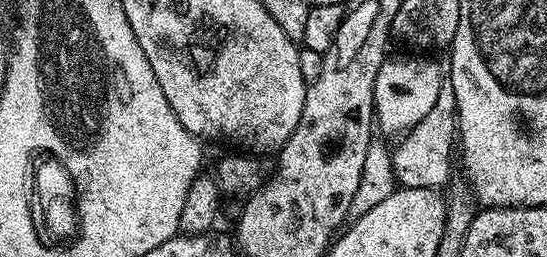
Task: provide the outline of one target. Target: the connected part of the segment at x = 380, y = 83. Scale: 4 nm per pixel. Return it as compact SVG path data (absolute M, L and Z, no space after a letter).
M402 52L399 58L387 57L380 72L376 72L374 85L374 116L379 131L386 134L405 135L424 116L428 116L440 88L444 85L444 66L434 56L419 56L414 52Z

